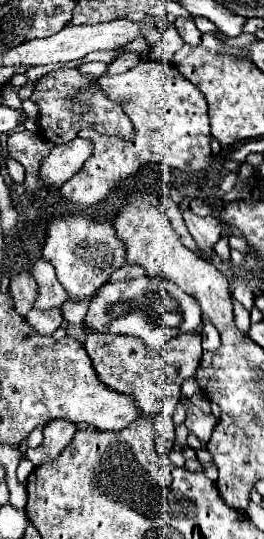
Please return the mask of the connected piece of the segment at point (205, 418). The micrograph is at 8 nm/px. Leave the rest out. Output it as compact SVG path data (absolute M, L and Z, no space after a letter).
M180 400L182 404L188 404L188 418L186 418L186 428L188 430L192 430L196 436L198 436L198 440L202 442L202 444L208 444L208 440L210 440L210 436L212 436L212 432L214 432L214 426L218 424L218 418L214 416L214 414L204 414L204 412L200 412L196 406L192 406L188 400Z

